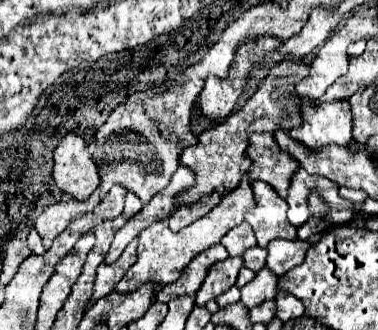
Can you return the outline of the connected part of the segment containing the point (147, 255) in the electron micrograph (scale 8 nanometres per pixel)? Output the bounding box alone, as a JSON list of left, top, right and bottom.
[115,174,257,292]

